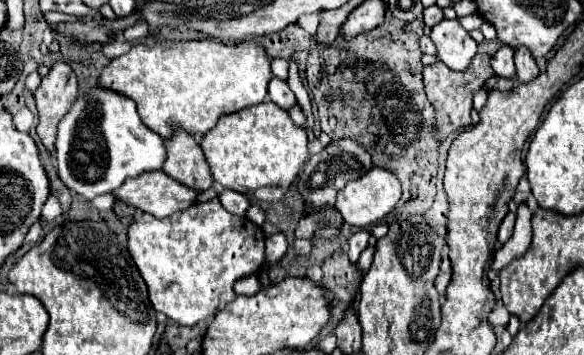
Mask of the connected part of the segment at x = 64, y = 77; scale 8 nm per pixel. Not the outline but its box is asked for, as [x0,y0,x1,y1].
[35,62,77,152]

